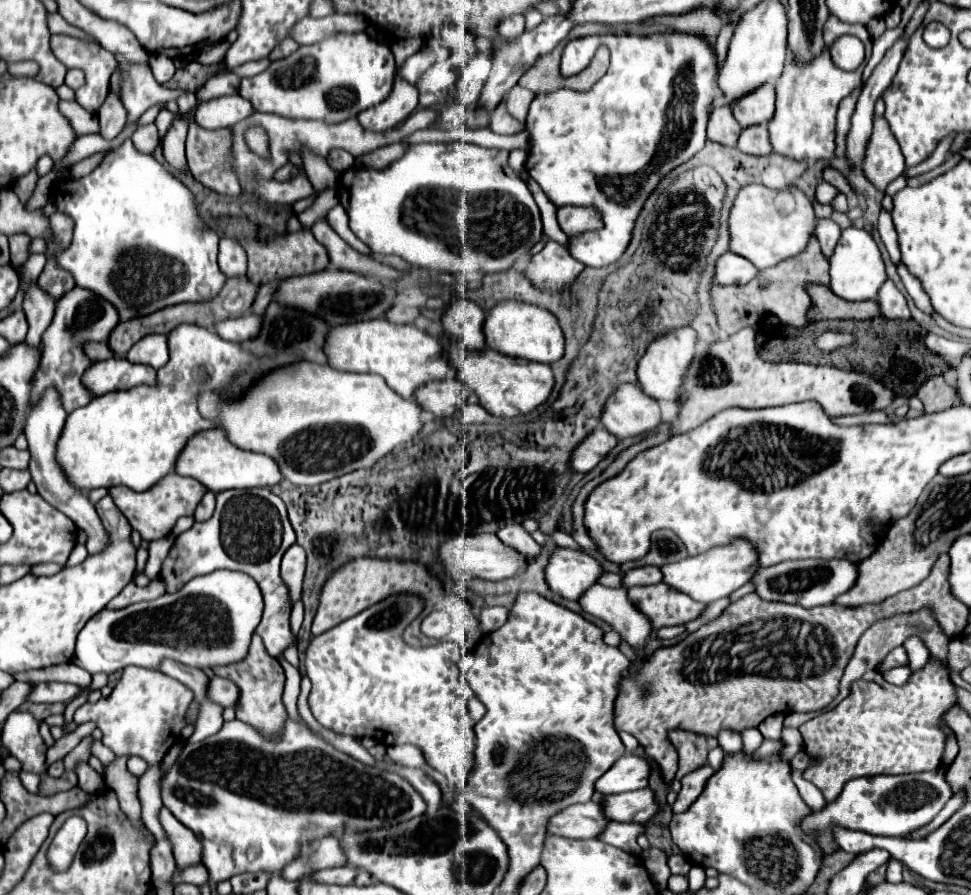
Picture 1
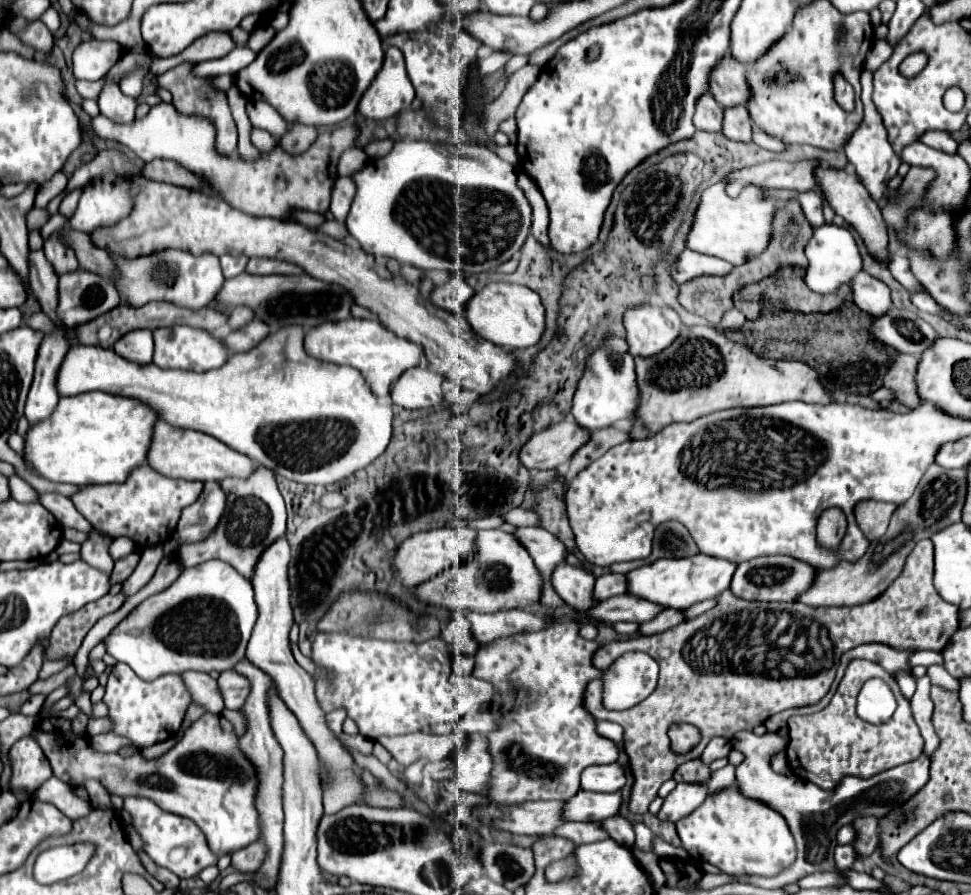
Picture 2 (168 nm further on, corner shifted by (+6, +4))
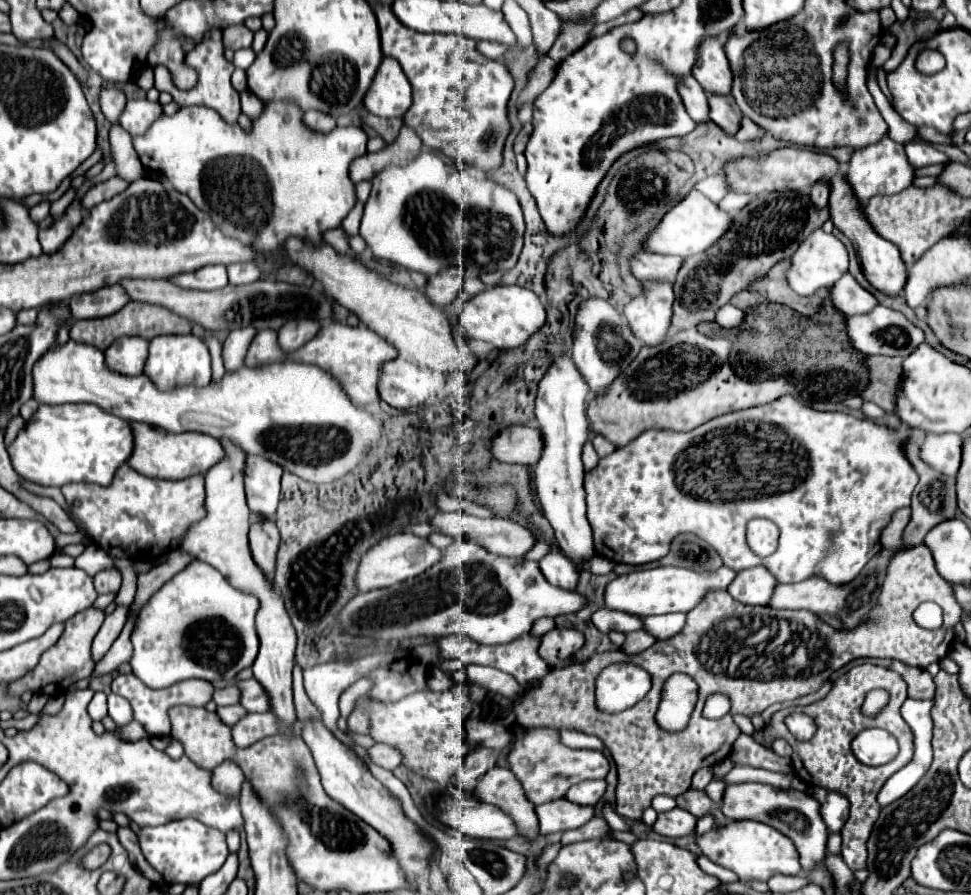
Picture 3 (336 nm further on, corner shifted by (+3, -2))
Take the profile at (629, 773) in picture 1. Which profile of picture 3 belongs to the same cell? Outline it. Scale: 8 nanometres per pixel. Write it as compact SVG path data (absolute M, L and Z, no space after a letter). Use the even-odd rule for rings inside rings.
M585 780L581 784L571 786L571 790L565 792L565 800L575 802L579 806L595 806L601 800L605 788L607 788L605 780Z

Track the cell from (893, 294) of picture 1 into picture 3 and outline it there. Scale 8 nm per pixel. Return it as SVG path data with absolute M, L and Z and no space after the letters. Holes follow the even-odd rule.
M845 274L839 282L833 284L831 300L833 306L841 310L845 316L867 314L877 306L877 298L869 294L865 288L861 288L851 274Z

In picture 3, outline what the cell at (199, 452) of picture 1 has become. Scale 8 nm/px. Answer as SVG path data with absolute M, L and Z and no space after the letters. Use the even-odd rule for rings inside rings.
M133 422L133 454L129 456L129 466L143 476L163 478L163 480L183 480L193 474L205 474L213 464L217 464L225 450L217 438L201 432L181 432L173 434L155 426L145 426L143 422Z

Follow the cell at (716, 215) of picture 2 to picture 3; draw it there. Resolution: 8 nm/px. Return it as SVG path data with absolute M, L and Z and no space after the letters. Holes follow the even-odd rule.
M691 190L689 194L685 194L685 198L679 204L675 204L669 212L665 212L661 222L641 242L641 250L655 254L675 254L681 258L701 254L725 234L731 220L733 220L731 214L721 212L717 204L713 204L701 192Z

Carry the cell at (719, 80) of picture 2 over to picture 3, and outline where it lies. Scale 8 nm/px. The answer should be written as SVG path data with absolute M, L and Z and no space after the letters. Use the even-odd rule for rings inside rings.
M707 38L697 50L697 62L693 64L693 78L707 90L715 94L729 94L733 74L729 70L729 60L719 38Z

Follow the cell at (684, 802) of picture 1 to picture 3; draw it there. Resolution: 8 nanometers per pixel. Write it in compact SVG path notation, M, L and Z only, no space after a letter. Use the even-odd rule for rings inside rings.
M675 808L669 812L659 814L657 822L653 824L653 830L667 838L679 838L679 836L693 836L695 834L695 822L697 818L689 814L687 810Z

